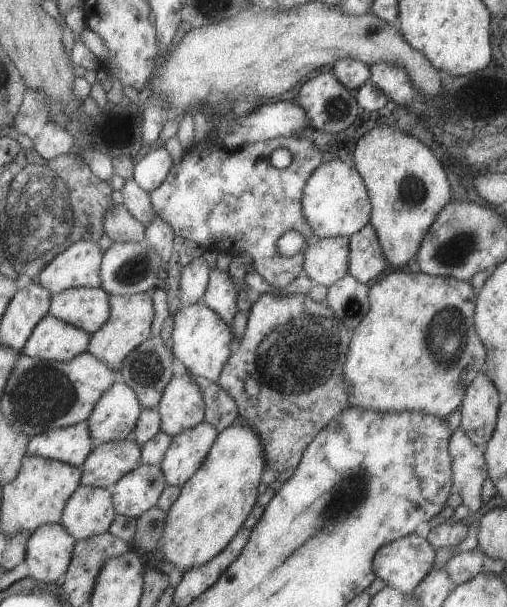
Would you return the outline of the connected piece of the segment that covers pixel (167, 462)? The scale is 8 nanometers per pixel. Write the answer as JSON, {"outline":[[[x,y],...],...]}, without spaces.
{"outline":[[[203,421],[171,437],[158,466],[166,486],[180,487],[191,478],[203,464],[217,434],[211,424]]]}

